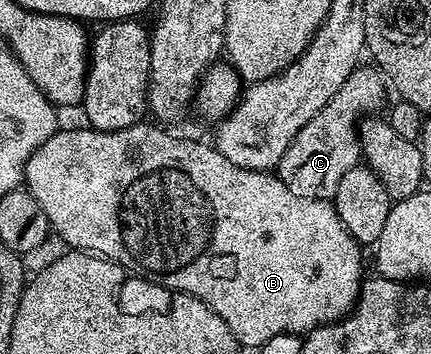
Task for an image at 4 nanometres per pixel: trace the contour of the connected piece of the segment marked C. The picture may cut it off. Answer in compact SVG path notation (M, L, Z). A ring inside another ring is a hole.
M370 67L354 68L332 100L301 127L285 150L277 167L277 175L298 196L331 200L337 186L341 186L341 178L345 178L349 170L360 167L359 125L364 118L378 113L375 111L382 106L387 92L389 96L389 84L383 73L378 67Z

